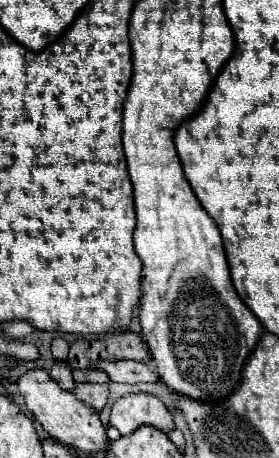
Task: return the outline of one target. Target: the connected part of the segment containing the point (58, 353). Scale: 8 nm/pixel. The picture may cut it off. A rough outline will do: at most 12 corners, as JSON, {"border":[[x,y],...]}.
{"border":[[61,337],[53,339],[53,359],[65,361],[69,343]]}

